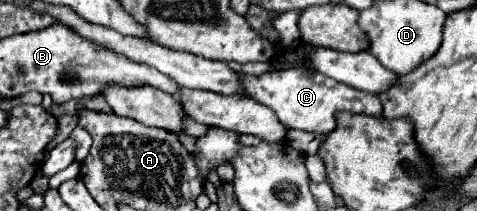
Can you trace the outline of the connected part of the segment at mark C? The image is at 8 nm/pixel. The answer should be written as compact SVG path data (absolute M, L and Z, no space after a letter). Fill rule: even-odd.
M292 67L280 73L272 71L260 77L254 77L254 75L242 75L242 77L244 77L244 89L248 89L248 95L258 103L270 107L278 115L278 119L292 129L328 135L336 129L336 115L340 111L382 117L382 103L376 95L364 93L360 89L350 89L348 85L334 81L330 77L324 77L322 73L308 73L306 69Z

